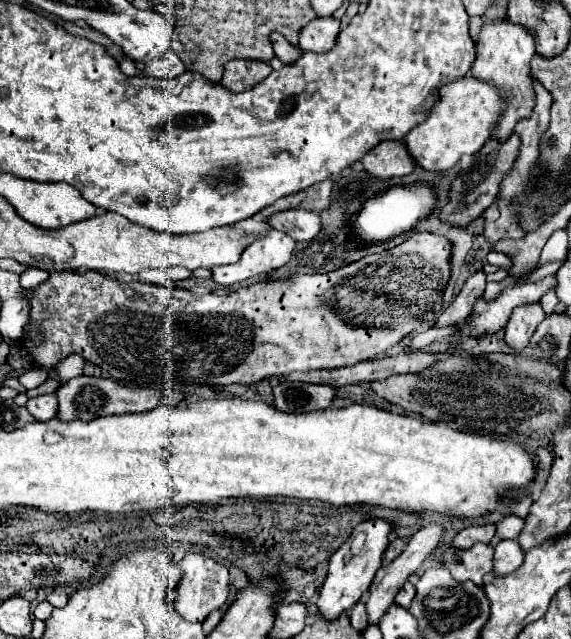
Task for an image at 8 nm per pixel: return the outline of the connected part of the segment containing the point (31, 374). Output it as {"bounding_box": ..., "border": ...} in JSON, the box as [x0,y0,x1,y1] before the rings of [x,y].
{"bounding_box":[18,369,48,389],"border":[[[40,369],[40,371],[28,371],[28,373],[24,373],[18,381],[20,381],[20,385],[24,385],[26,389],[34,389],[34,387],[38,387],[40,383],[44,383],[46,379],[48,379],[46,371]]]}

